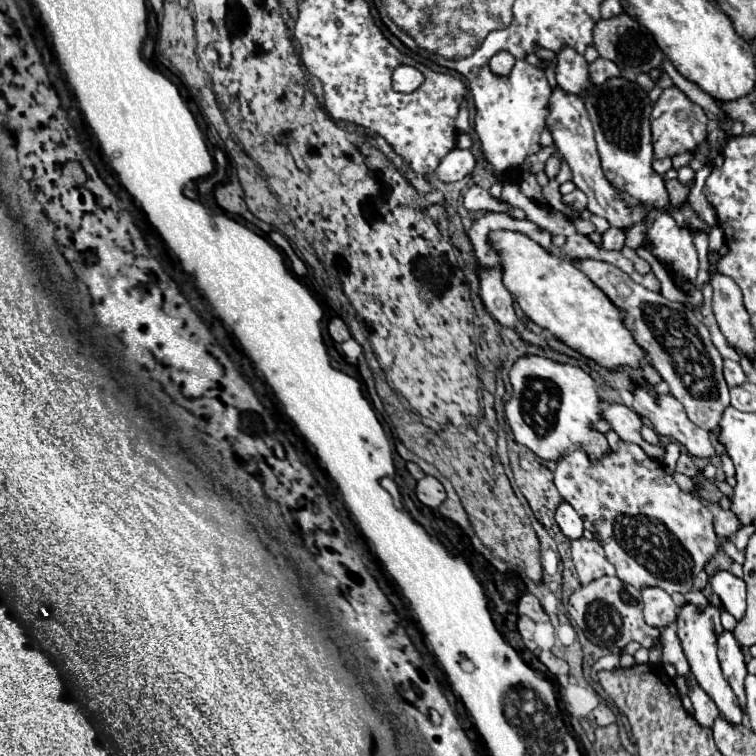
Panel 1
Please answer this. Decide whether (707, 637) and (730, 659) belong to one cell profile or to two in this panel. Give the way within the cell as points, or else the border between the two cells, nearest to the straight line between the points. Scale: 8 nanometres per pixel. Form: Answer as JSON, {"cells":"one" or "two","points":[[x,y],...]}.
{"cells":"two","points":[[724,631],[717,638],[718,659],[723,676],[733,689],[739,704],[742,706],[741,710],[745,713]]}

